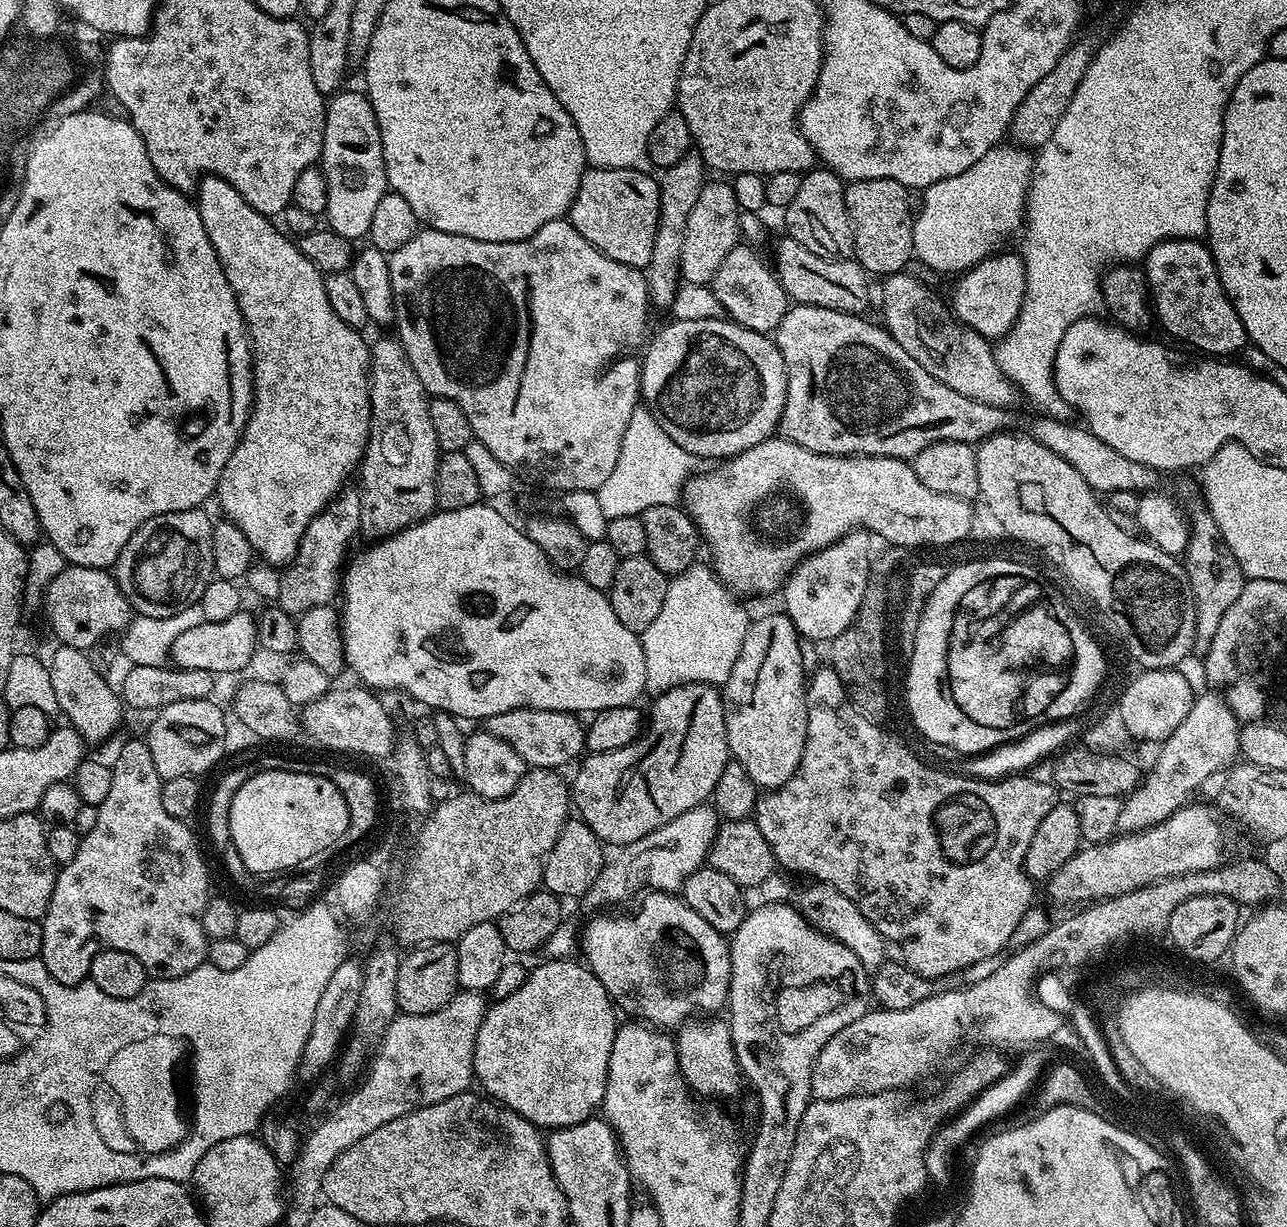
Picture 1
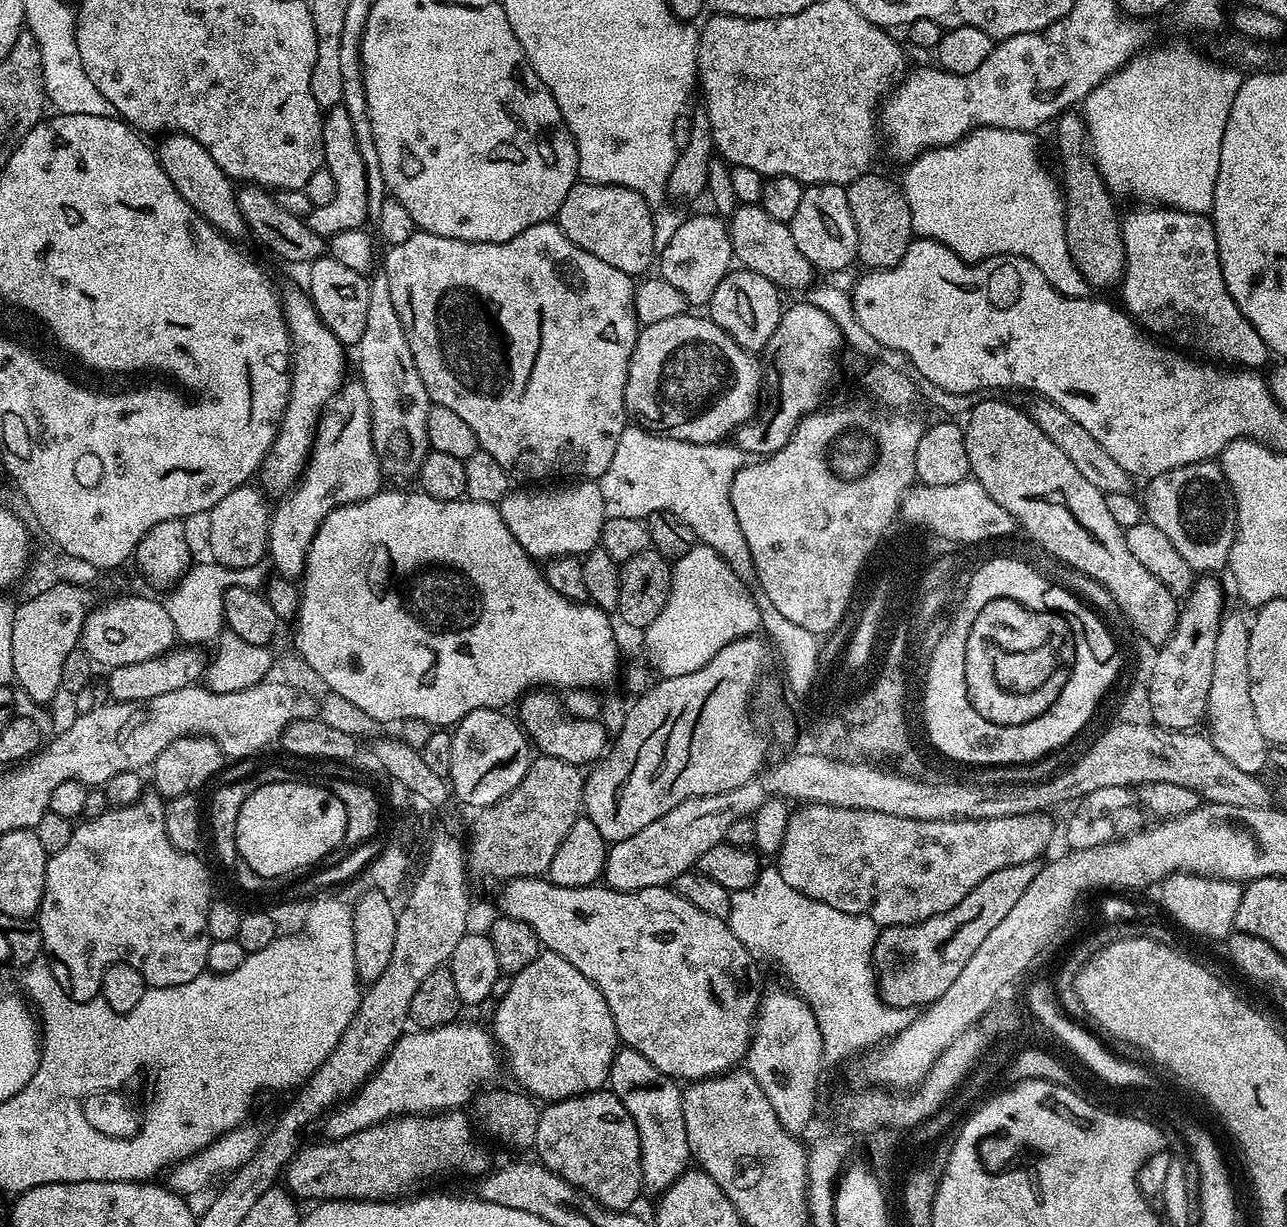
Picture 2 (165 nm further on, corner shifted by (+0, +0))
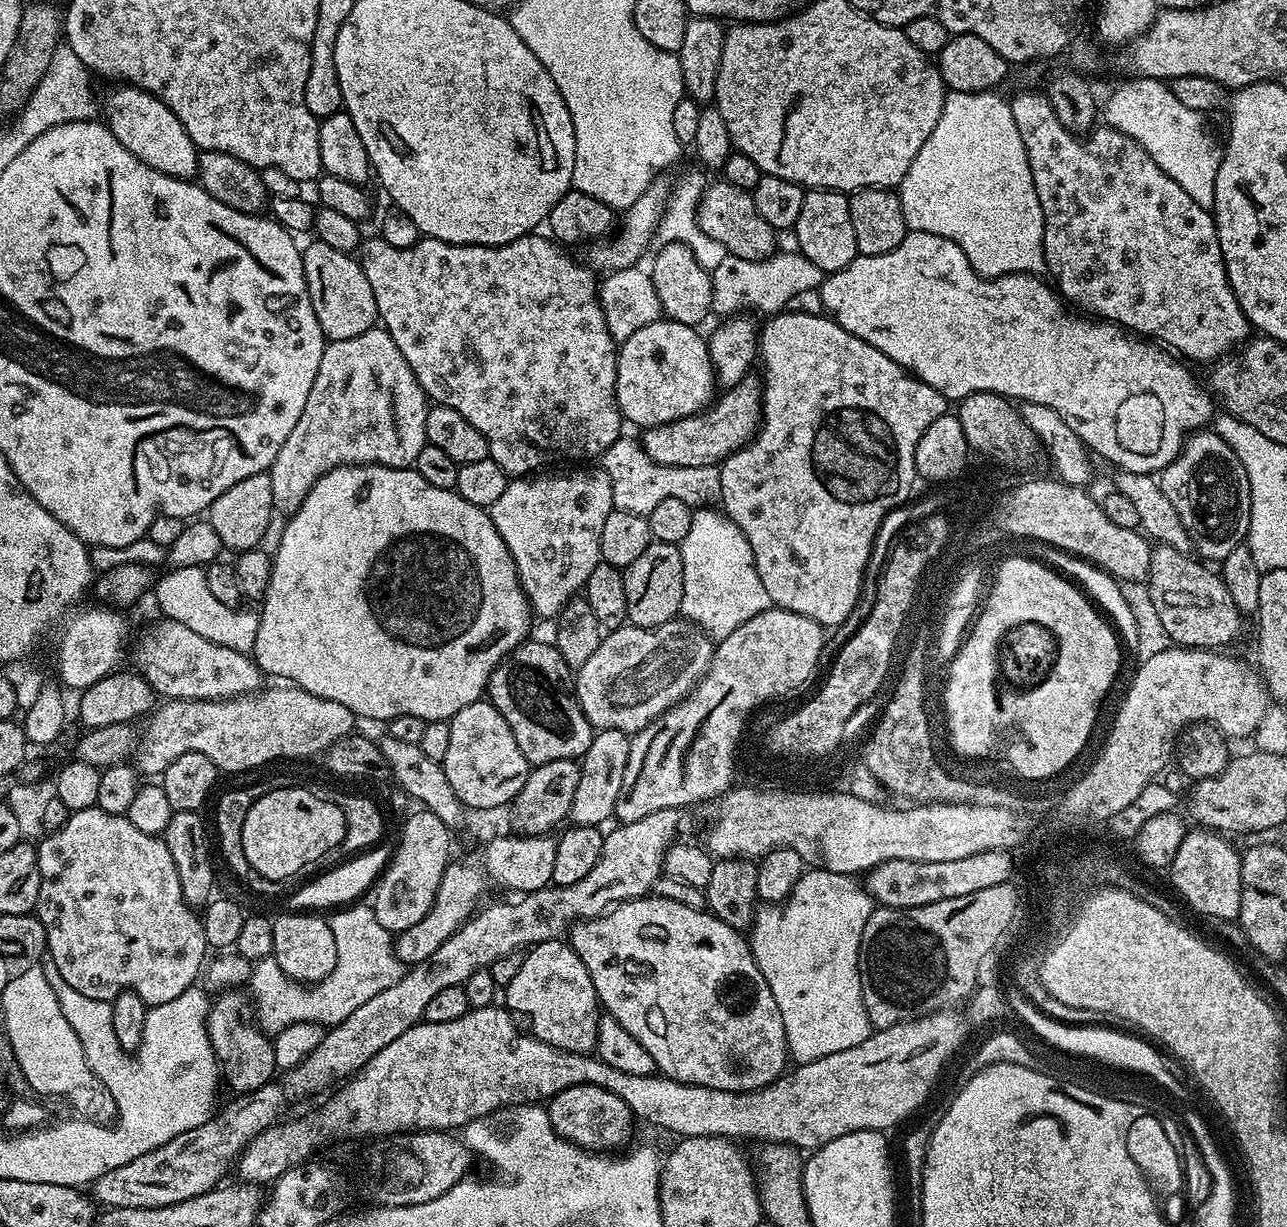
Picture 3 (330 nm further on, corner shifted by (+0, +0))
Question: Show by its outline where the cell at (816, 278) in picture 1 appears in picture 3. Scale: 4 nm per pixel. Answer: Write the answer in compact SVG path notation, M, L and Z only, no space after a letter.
M717 179L717 184L709 183L700 200L700 209L696 211L698 226L714 242L722 242L726 246L728 255L752 260L764 260L777 251L777 229L769 226L762 219L762 214L754 210L752 193L742 190L738 186L730 186L724 179Z

